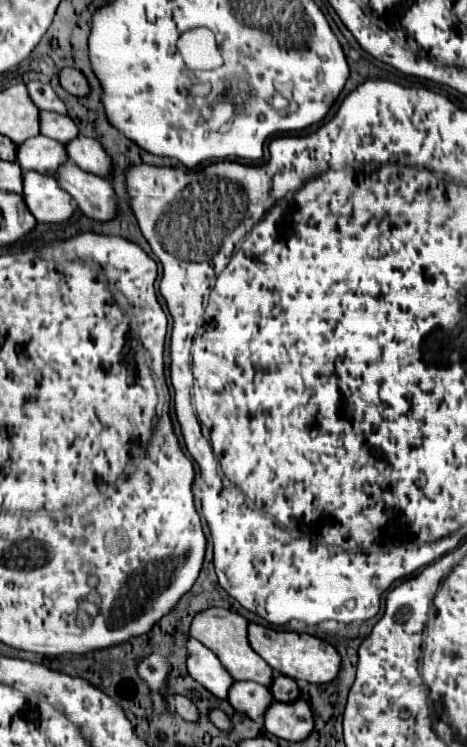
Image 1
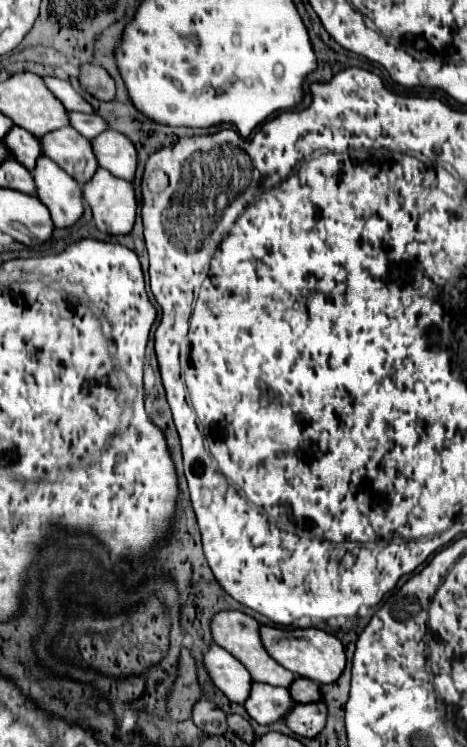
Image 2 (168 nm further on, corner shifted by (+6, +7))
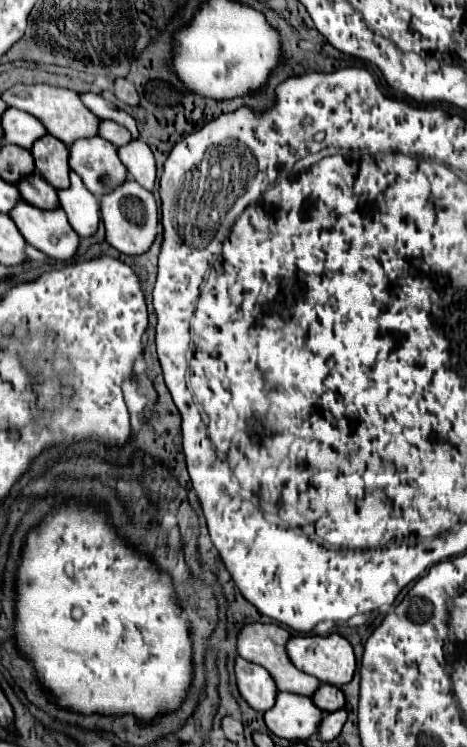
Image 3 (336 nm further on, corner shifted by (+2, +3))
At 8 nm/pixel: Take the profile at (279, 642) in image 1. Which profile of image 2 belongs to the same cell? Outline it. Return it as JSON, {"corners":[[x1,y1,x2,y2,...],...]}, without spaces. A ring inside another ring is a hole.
{"corners":[[262,627,260,637,268,653,292,673,318,681,318,683,334,683,346,665,346,653,342,643,320,629,294,629,294,627]]}

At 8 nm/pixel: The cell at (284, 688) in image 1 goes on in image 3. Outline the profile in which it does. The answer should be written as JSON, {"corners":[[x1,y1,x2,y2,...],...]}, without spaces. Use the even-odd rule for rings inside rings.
{"corners":[[320,685,320,689,316,689,316,693,312,695,312,701,318,705,318,709,322,711,338,711,344,707,344,695,338,687,334,685]]}

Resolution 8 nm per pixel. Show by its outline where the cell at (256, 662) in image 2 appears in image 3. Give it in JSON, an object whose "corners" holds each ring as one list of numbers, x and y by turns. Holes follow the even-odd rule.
{"corners":[[246,623,238,631,238,655,252,661,252,663,264,665,264,669,268,669,268,673,276,681,278,691,290,691,290,693,296,693,296,695,312,695,320,687,320,681,312,675,306,675,306,673,298,671,290,663,290,659,286,655,288,637,290,637,290,631,286,631,284,627,280,627,276,623]]}

